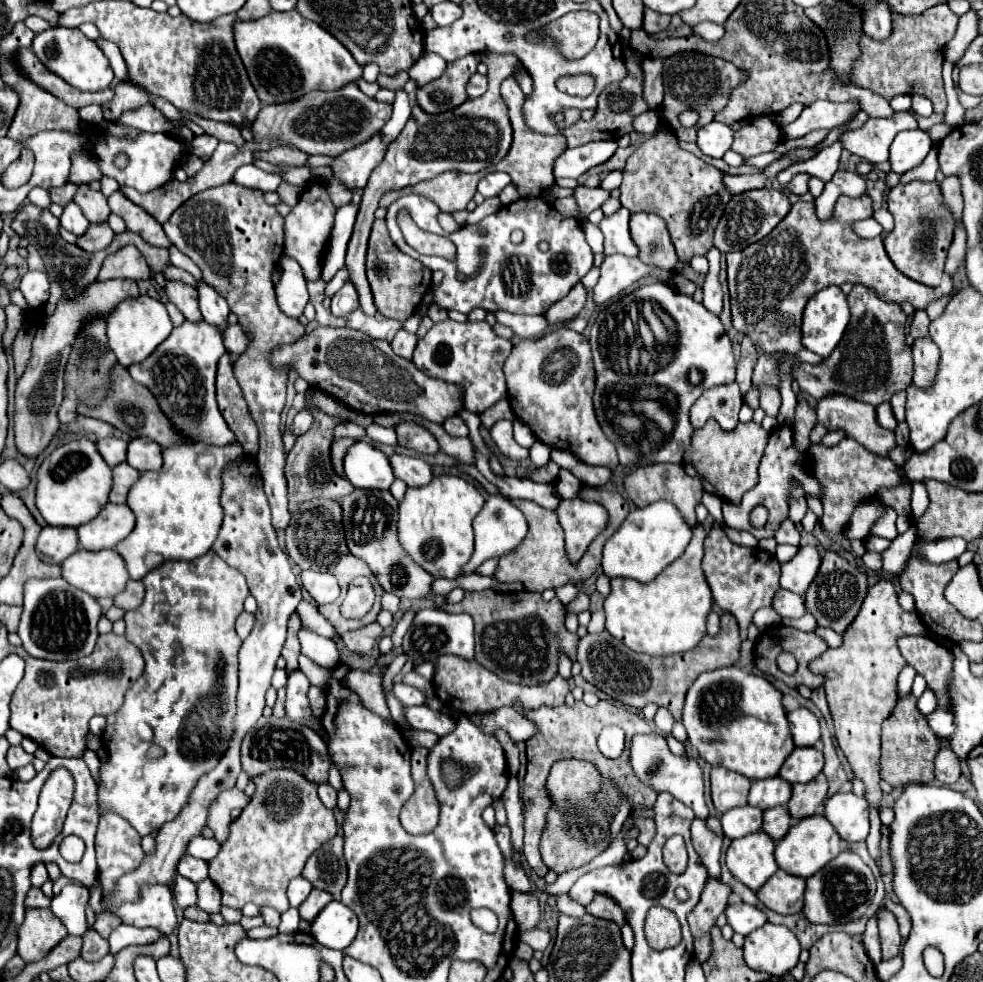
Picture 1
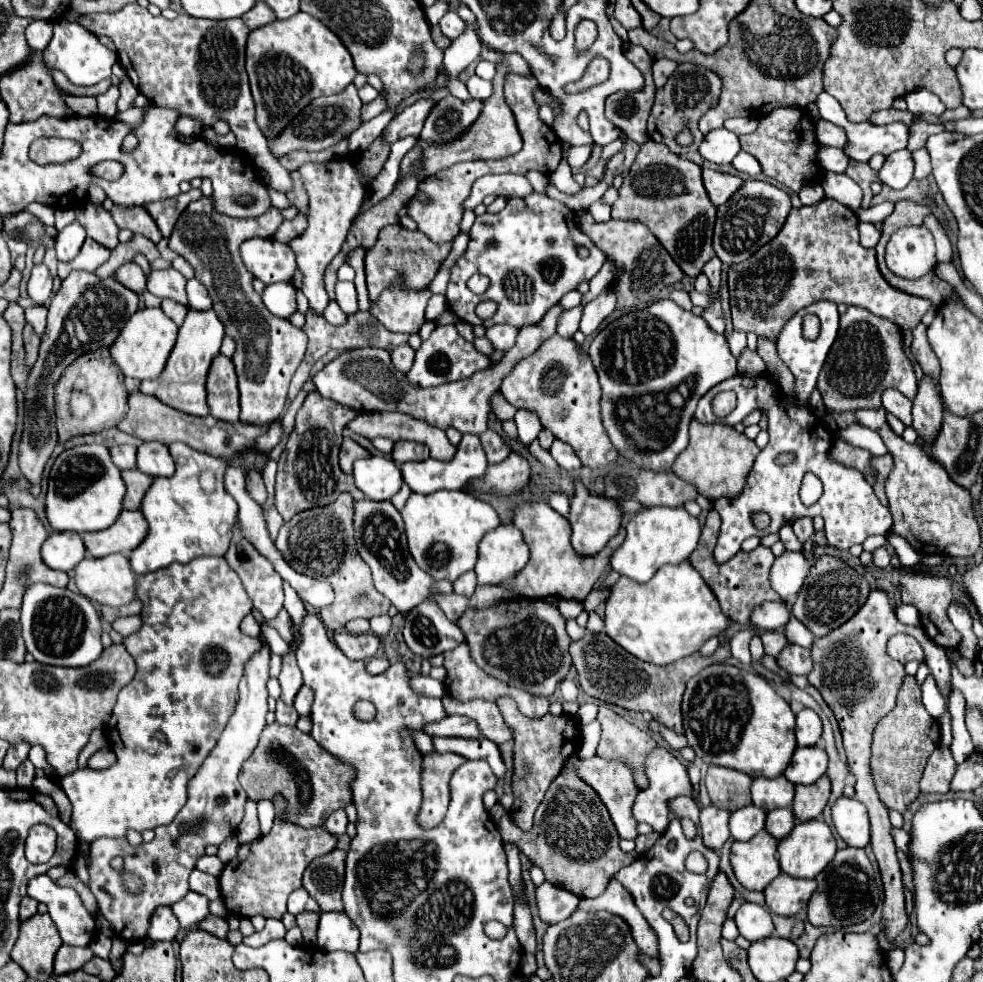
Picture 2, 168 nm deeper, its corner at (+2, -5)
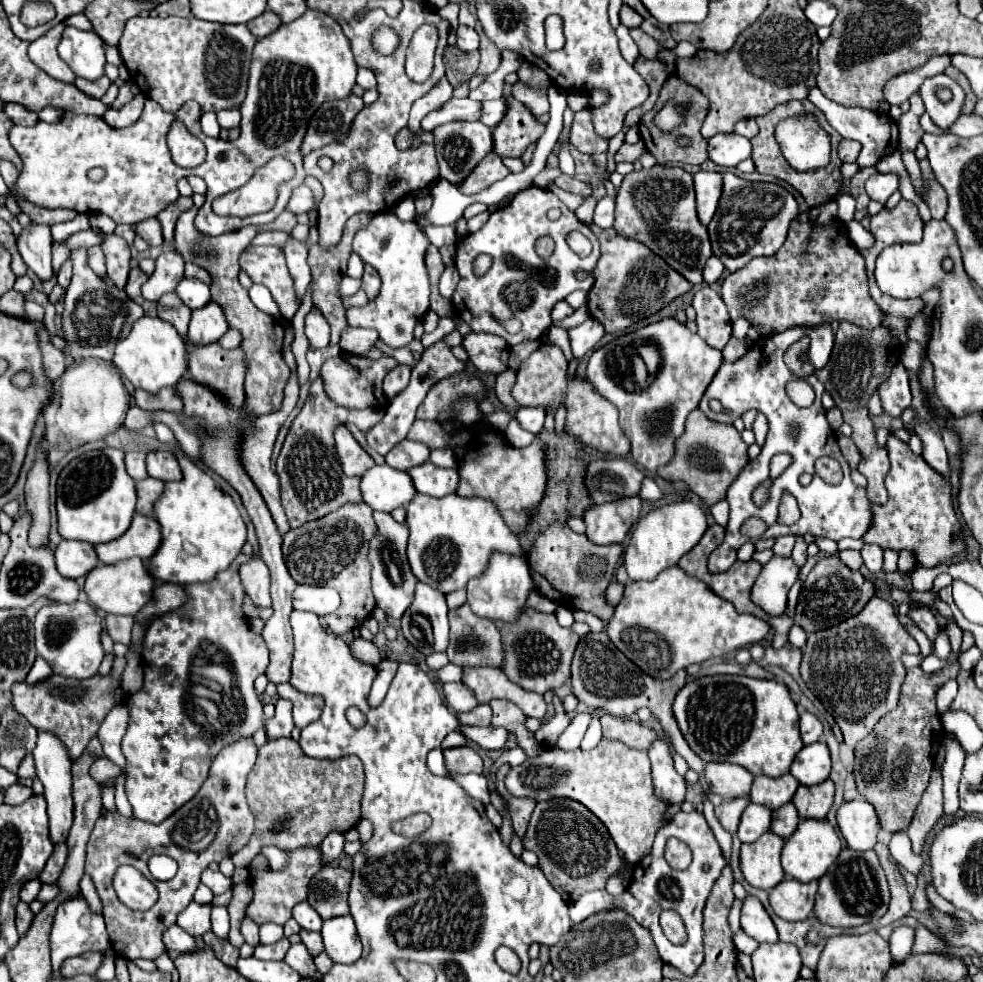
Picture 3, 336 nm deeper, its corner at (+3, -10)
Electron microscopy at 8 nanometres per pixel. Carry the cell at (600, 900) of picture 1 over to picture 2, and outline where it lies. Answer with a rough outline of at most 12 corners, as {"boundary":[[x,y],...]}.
{"boundary":[[574,769],[548,787],[534,827],[506,815],[546,881],[600,897],[624,853],[606,805]]}

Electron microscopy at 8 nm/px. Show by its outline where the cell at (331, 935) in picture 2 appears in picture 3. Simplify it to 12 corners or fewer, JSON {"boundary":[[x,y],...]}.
{"boundary":[[351,916],[321,928],[325,952],[337,964],[361,958],[361,940]]}

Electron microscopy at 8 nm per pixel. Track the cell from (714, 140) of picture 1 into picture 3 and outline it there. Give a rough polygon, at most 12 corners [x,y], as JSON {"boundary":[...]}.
{"boundary":[[717,134],[709,140],[709,160],[737,166],[751,156],[741,134]]}

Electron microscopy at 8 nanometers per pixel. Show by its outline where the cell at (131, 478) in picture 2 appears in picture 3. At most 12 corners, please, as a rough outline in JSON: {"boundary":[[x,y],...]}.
{"boundary":[[157,478],[137,482],[137,512],[153,516],[153,504],[165,482]]}

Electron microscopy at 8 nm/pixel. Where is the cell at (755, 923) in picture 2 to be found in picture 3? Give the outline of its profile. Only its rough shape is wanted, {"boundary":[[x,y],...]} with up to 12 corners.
{"boundary":[[747,896],[741,928],[757,942],[777,942],[771,916]]}

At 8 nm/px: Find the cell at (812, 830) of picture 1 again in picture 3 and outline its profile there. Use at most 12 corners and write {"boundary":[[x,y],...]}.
{"boundary":[[801,820],[783,846],[787,876],[819,880],[841,852],[827,820]]}

